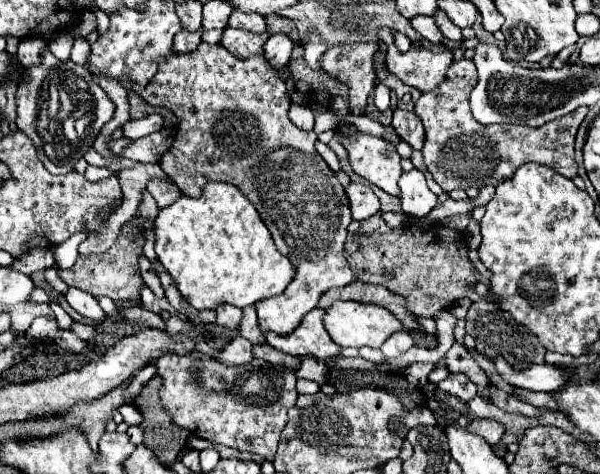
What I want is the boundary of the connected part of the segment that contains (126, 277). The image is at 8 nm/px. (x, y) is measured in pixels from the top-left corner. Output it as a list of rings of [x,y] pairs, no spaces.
[[[120,235],[120,239],[116,241],[116,245],[112,245],[104,257],[78,257],[78,261],[74,263],[72,269],[62,269],[60,277],[68,283],[74,285],[94,297],[110,297],[114,301],[118,299],[136,299],[140,297],[140,285],[142,285],[142,277],[138,273],[138,255],[142,253],[142,245],[144,239],[128,239],[124,235]]]

